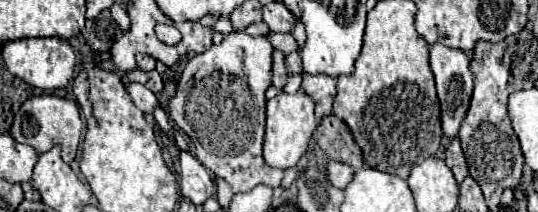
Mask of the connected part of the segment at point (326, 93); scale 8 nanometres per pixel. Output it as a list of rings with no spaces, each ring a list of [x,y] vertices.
[[[302,74],[302,92],[306,92],[316,102],[316,118],[324,118],[332,112],[336,98],[336,80],[326,74]]]

